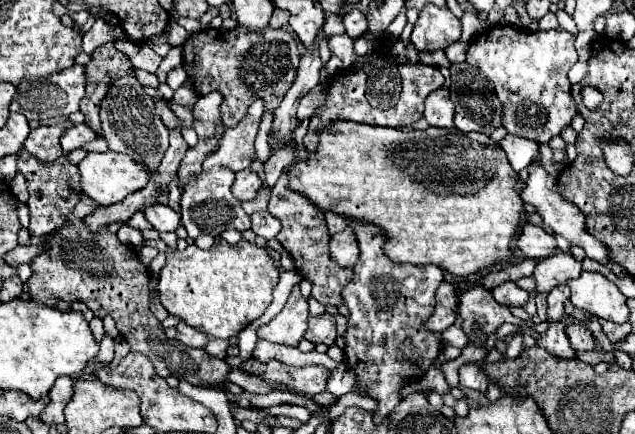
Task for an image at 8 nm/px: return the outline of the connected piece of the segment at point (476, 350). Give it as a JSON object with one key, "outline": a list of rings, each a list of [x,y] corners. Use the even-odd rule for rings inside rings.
{"outline":[[[482,285],[468,287],[460,293],[458,315],[462,319],[462,329],[470,337],[466,349],[462,349],[460,361],[482,361],[486,357],[484,343],[490,333],[494,333],[502,323],[518,323],[518,319],[508,311],[506,305],[500,305],[490,289]]]}

